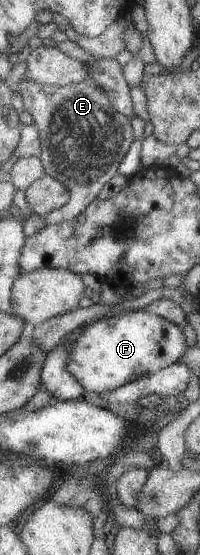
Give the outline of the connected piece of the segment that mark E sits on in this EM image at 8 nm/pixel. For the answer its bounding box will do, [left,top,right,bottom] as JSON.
[17,77,135,227]

